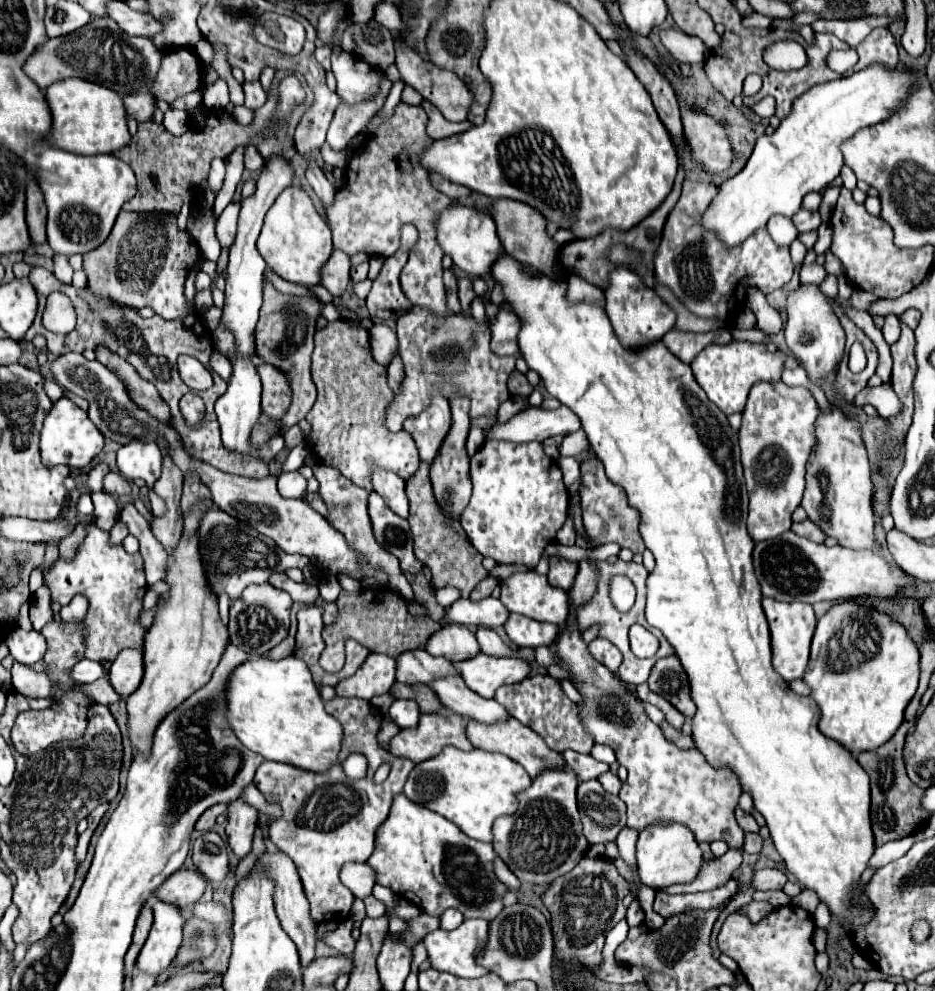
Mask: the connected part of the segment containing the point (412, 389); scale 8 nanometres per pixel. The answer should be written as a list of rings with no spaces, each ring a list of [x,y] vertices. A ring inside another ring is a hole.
[[[413,307],[397,319],[397,337],[407,377],[403,393],[395,397],[387,411],[387,427],[391,431],[401,431],[405,419],[417,417],[427,409],[437,393],[445,399],[465,395],[471,401],[471,419],[495,415],[499,405],[509,399],[507,379],[515,369],[515,357],[497,357],[489,349],[489,321],[477,323],[473,317],[461,317],[461,313],[439,317],[431,309]]]

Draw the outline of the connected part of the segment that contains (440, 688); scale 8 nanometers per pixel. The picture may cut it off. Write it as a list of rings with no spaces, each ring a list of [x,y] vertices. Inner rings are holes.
[[[445,677],[441,681],[429,683],[429,687],[449,711],[461,717],[469,717],[479,723],[499,723],[511,717],[507,709],[495,699],[485,699],[473,693],[461,677]]]

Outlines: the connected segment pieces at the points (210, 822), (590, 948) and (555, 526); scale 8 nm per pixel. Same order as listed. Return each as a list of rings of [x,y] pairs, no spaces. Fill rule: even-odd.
[[[213,805],[213,807],[209,807],[209,809],[201,815],[201,821],[197,821],[195,829],[201,831],[201,833],[209,831],[209,829],[215,825],[217,815],[221,815],[221,813],[225,813],[225,811],[227,811],[227,805]]]
[[[585,857],[567,875],[555,879],[551,889],[543,895],[543,903],[551,913],[557,961],[561,961],[563,965],[577,961],[587,971],[597,969],[597,965],[601,963],[601,949],[607,931],[625,917],[625,895],[629,895],[629,883],[619,875],[617,867],[603,857]]]
[[[485,441],[483,447],[471,459],[473,495],[461,515],[461,527],[465,529],[471,545],[497,563],[523,563],[535,569],[543,549],[555,541],[557,531],[563,527],[569,509],[569,493],[563,485],[561,469],[543,451],[537,441],[525,445],[509,445],[509,441]]]

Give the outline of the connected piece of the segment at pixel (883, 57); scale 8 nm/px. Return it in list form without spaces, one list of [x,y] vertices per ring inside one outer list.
[[[879,27],[879,29],[873,29],[857,47],[855,51],[859,53],[859,61],[857,65],[849,71],[859,71],[867,65],[873,65],[873,63],[885,63],[889,67],[897,65],[897,45],[895,45],[895,39],[891,35],[889,29],[885,27]]]

